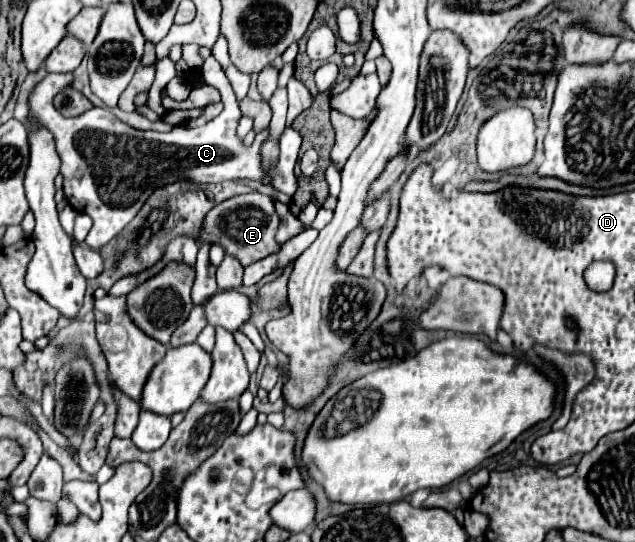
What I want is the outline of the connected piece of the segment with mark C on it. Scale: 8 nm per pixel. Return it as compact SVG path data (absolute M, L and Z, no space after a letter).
M214 56L206 58L202 74L206 78L206 82L210 86L214 86L224 102L224 110L210 120L206 126L200 128L186 128L186 126L174 126L170 132L142 132L136 128L130 128L128 124L120 122L110 110L106 108L92 108L84 114L80 114L78 118L64 118L60 116L60 112L54 107L54 96L61 92L65 87L71 85L74 81L72 73L49 73L30 94L28 98L28 110L30 116L36 116L36 120L40 120L40 124L44 124L48 130L54 132L54 140L56 140L56 150L58 156L62 160L62 168L60 174L64 176L64 194L68 198L68 202L72 204L74 210L88 214L94 220L92 230L86 236L86 244L90 248L100 248L104 244L108 244L142 208L144 200L160 186L172 182L172 180L180 180L180 178L190 178L196 182L224 182L224 180L254 180L260 182L264 186L274 186L276 190L288 194L290 198L294 196L296 188L298 188L298 180L294 176L294 164L298 158L298 150L300 150L300 134L292 128L284 128L282 136L278 138L278 146L280 146L280 158L278 162L270 168L270 172L264 172L262 166L262 144L268 138L268 130L262 130L256 134L252 146L244 146L244 142L236 136L236 126L238 126L238 118L240 108L238 108L238 100L234 96L234 90L222 70L222 66L218 64L218 60Z

